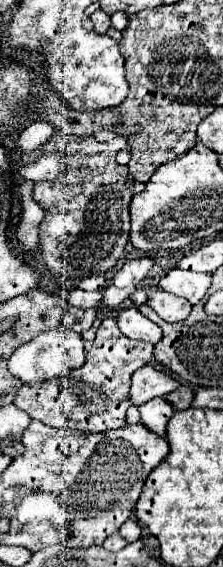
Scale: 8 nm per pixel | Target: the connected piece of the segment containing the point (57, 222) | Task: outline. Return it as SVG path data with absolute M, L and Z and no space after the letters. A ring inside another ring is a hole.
M64 136L62 146L56 148L56 152L62 150L66 156L78 158L72 158L74 164L66 166L58 178L36 182L34 198L46 208L46 216L40 224L40 252L54 274L82 280L110 270L124 256L130 232L128 206L132 196L144 190L144 184L136 182L128 168L116 162L116 154L124 148L124 136L114 136L104 144L94 138L78 142L72 136ZM128 182L132 182L132 186L126 186Z

